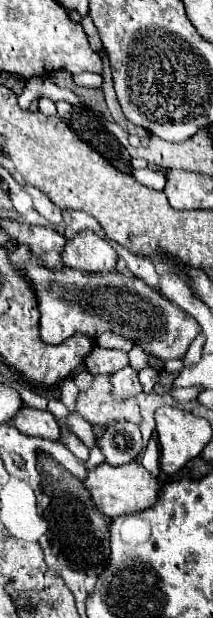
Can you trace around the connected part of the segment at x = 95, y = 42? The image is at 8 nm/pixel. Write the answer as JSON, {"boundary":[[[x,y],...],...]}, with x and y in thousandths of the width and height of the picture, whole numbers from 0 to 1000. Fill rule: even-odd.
{"boundary":[[[423,26],[385,28],[376,39],[408,57],[427,78],[451,84],[469,84],[479,78],[479,68]]]}

